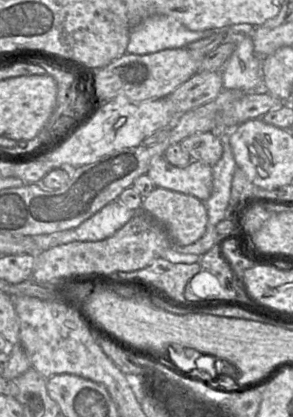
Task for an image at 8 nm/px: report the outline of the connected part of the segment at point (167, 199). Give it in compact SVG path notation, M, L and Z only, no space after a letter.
M155 187L148 196L143 198L141 211L160 222L167 230L171 243L180 246L190 245L199 240L205 233L208 221L204 201L192 195L161 187Z

